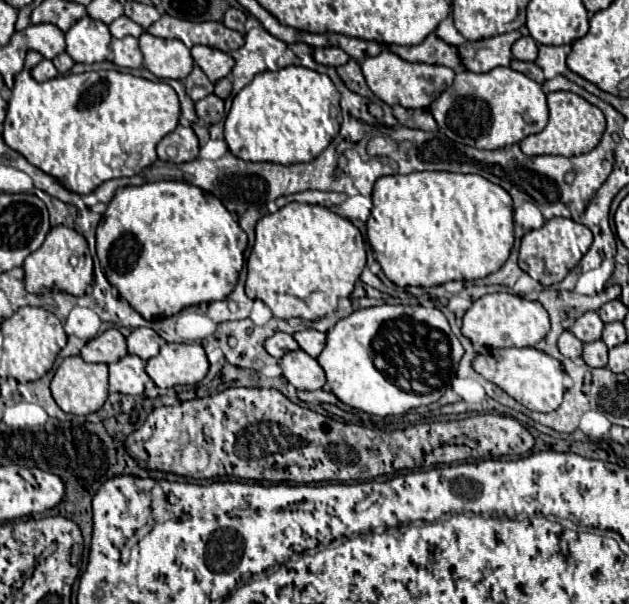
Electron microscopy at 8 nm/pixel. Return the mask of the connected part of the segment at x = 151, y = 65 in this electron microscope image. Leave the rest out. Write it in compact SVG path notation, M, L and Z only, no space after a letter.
M144 32L140 36L140 50L144 54L144 66L162 80L184 80L194 66L190 50L178 40L164 40Z

